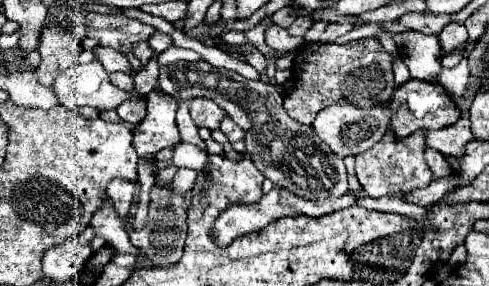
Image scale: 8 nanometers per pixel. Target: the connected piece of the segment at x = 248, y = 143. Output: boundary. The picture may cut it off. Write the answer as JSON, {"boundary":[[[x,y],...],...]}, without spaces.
{"boundary":[[[199,59],[195,63],[179,61],[159,69],[159,85],[165,93],[181,99],[205,97],[231,115],[231,119],[245,131],[245,147],[251,153],[253,165],[275,185],[287,187],[291,193],[303,199],[339,197],[347,191],[347,171],[343,159],[331,155],[327,145],[315,139],[311,127],[295,123],[283,111],[283,95],[271,83],[249,81],[235,71],[219,69]]]}

